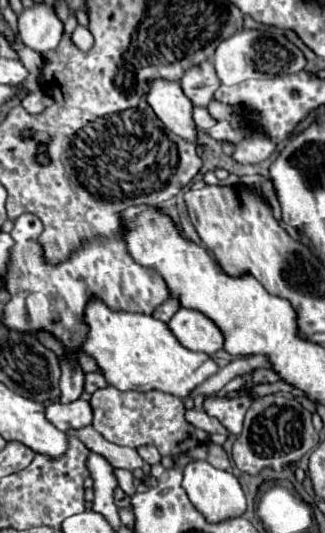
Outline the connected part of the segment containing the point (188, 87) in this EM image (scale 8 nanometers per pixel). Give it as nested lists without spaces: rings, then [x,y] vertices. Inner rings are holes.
[[[205,61],[199,67],[191,67],[187,75],[183,75],[179,85],[193,105],[207,107],[209,101],[213,99],[213,93],[219,89],[221,83],[215,73],[215,67],[209,61]]]

